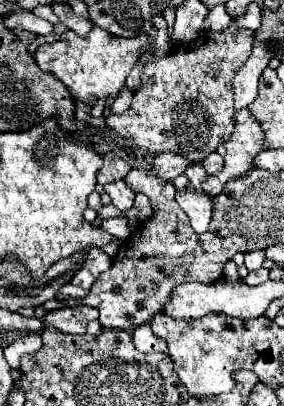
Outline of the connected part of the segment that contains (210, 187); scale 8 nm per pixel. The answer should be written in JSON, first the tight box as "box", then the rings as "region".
{"box":[203,109,263,197],"region":[[[237,109],[233,135],[225,143],[225,165],[219,173],[207,175],[203,181],[203,191],[207,197],[217,197],[227,181],[247,173],[253,167],[253,157],[261,151],[261,139],[263,131],[249,109]]]}

